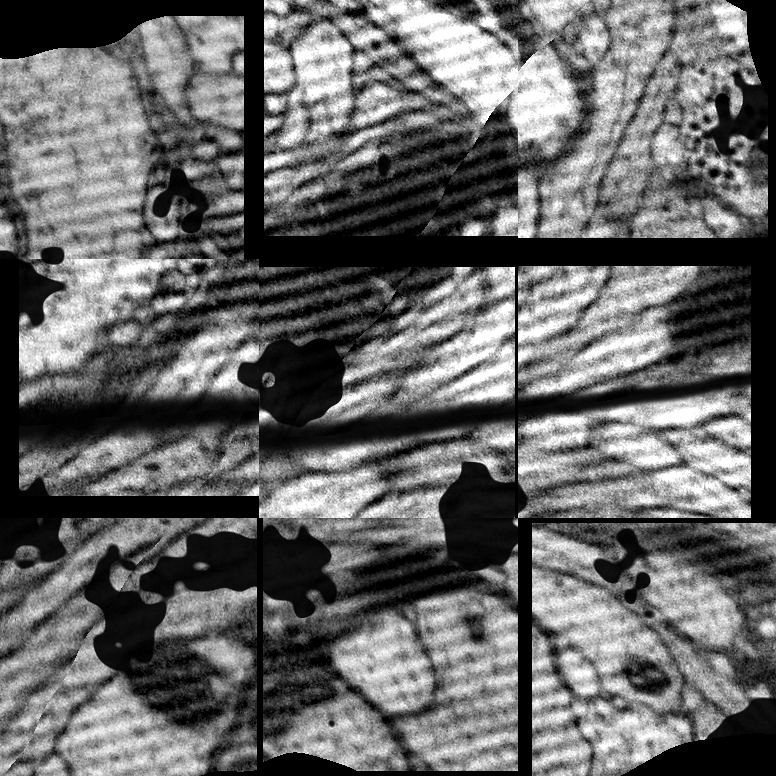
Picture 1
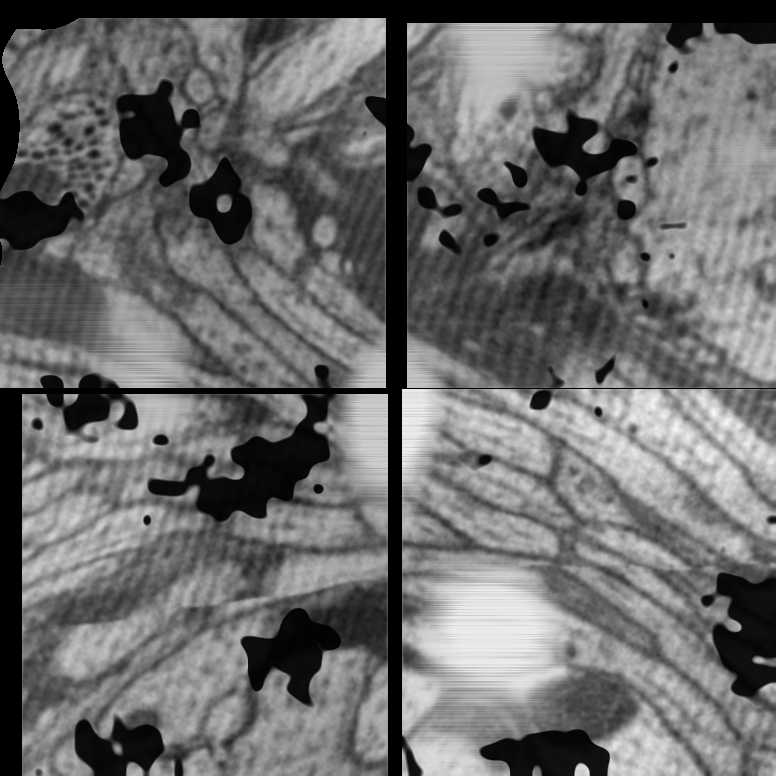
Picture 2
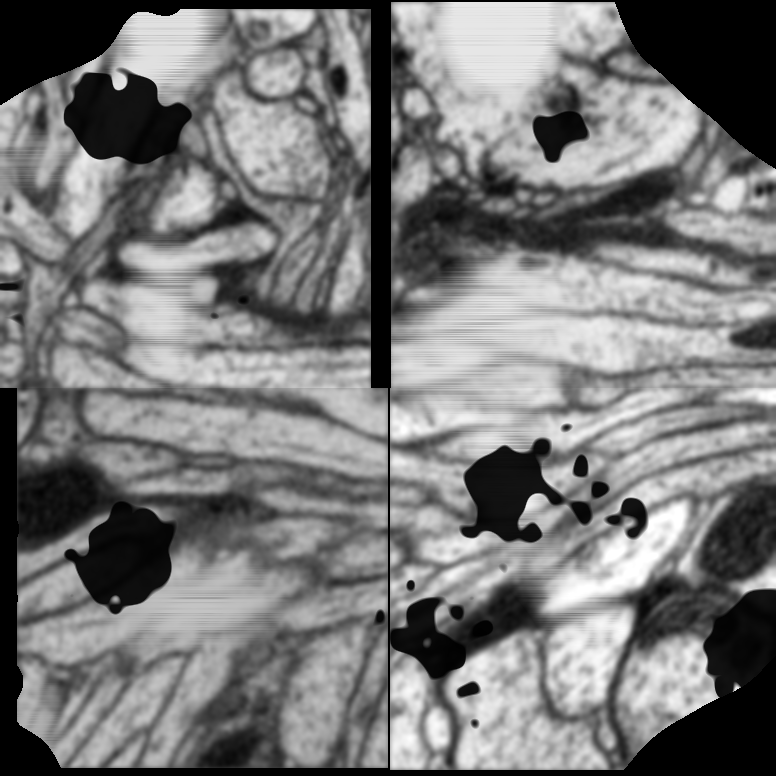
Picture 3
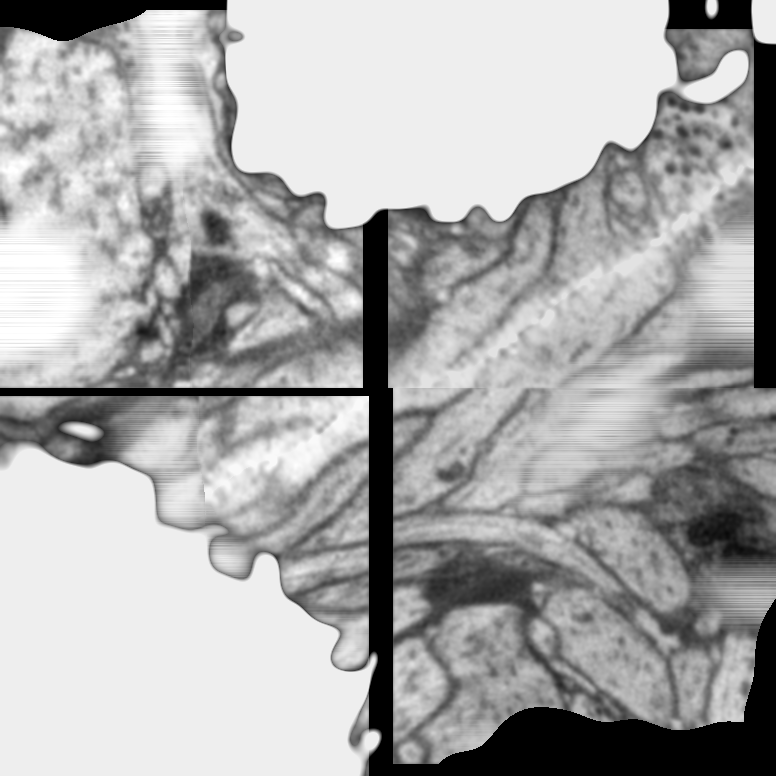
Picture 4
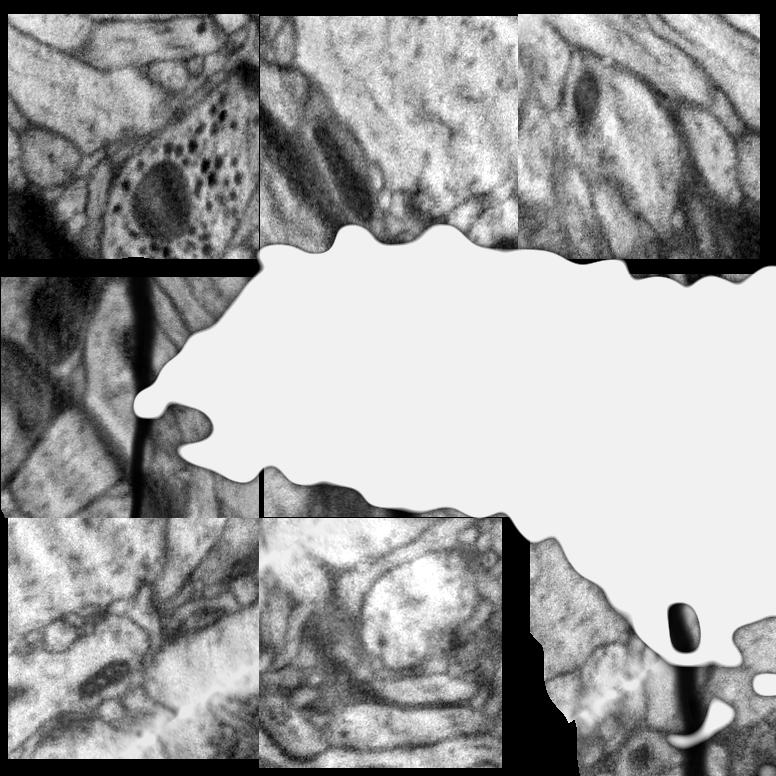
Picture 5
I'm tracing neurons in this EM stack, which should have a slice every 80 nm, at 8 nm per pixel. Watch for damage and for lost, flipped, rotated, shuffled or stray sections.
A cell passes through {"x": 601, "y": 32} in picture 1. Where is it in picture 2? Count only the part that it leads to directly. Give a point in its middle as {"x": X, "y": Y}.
{"x": 197, "y": 86}

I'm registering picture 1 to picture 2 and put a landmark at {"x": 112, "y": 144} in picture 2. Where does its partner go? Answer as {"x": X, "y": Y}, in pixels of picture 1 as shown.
{"x": 683, "y": 110}

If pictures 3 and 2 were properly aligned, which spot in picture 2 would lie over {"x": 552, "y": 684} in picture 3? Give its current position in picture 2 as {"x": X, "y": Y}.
{"x": 354, "y": 728}

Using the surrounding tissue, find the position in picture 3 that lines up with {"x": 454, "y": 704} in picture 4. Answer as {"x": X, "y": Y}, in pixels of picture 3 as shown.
{"x": 552, "y": 731}

